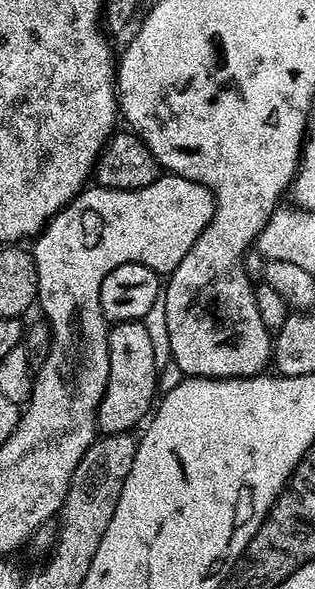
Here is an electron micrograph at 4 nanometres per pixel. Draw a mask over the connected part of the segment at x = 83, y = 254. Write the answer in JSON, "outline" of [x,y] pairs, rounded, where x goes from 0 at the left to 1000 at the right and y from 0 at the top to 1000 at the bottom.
{"outline":[[[549,297],[514,299],[451,321],[276,317],[194,355],[121,397],[102,416],[108,445],[121,455],[121,511],[127,525],[133,518],[137,528],[146,530],[140,538],[175,577],[194,579],[203,572],[203,521],[219,503],[308,494],[340,467],[394,447],[467,450],[505,467],[540,462],[549,465],[575,452],[584,433],[610,426],[635,399],[670,387],[686,353],[686,336],[673,323],[629,307],[600,307]]]}

